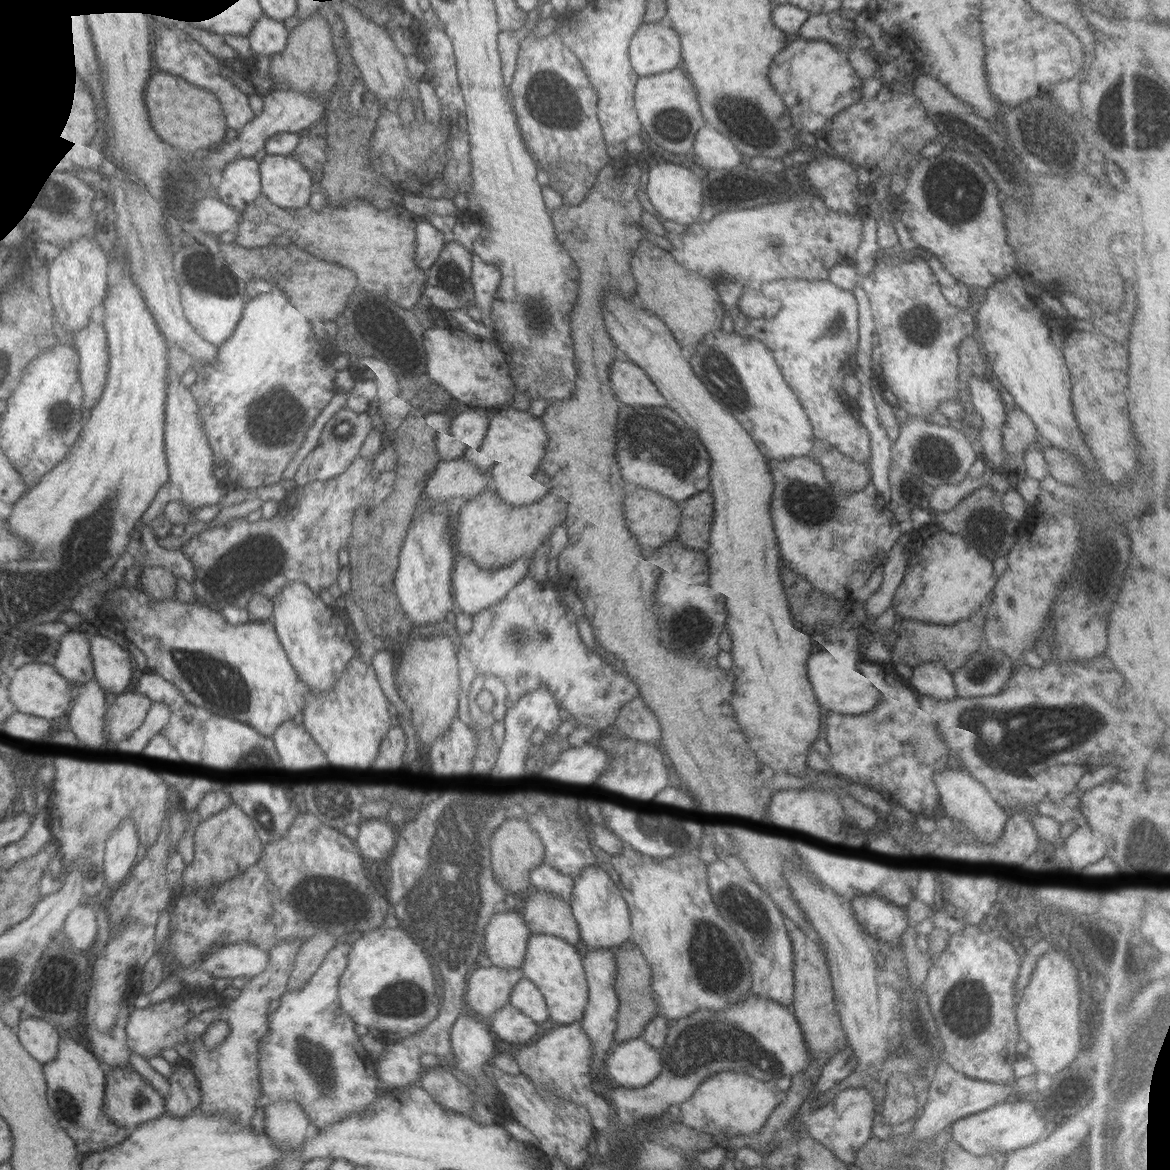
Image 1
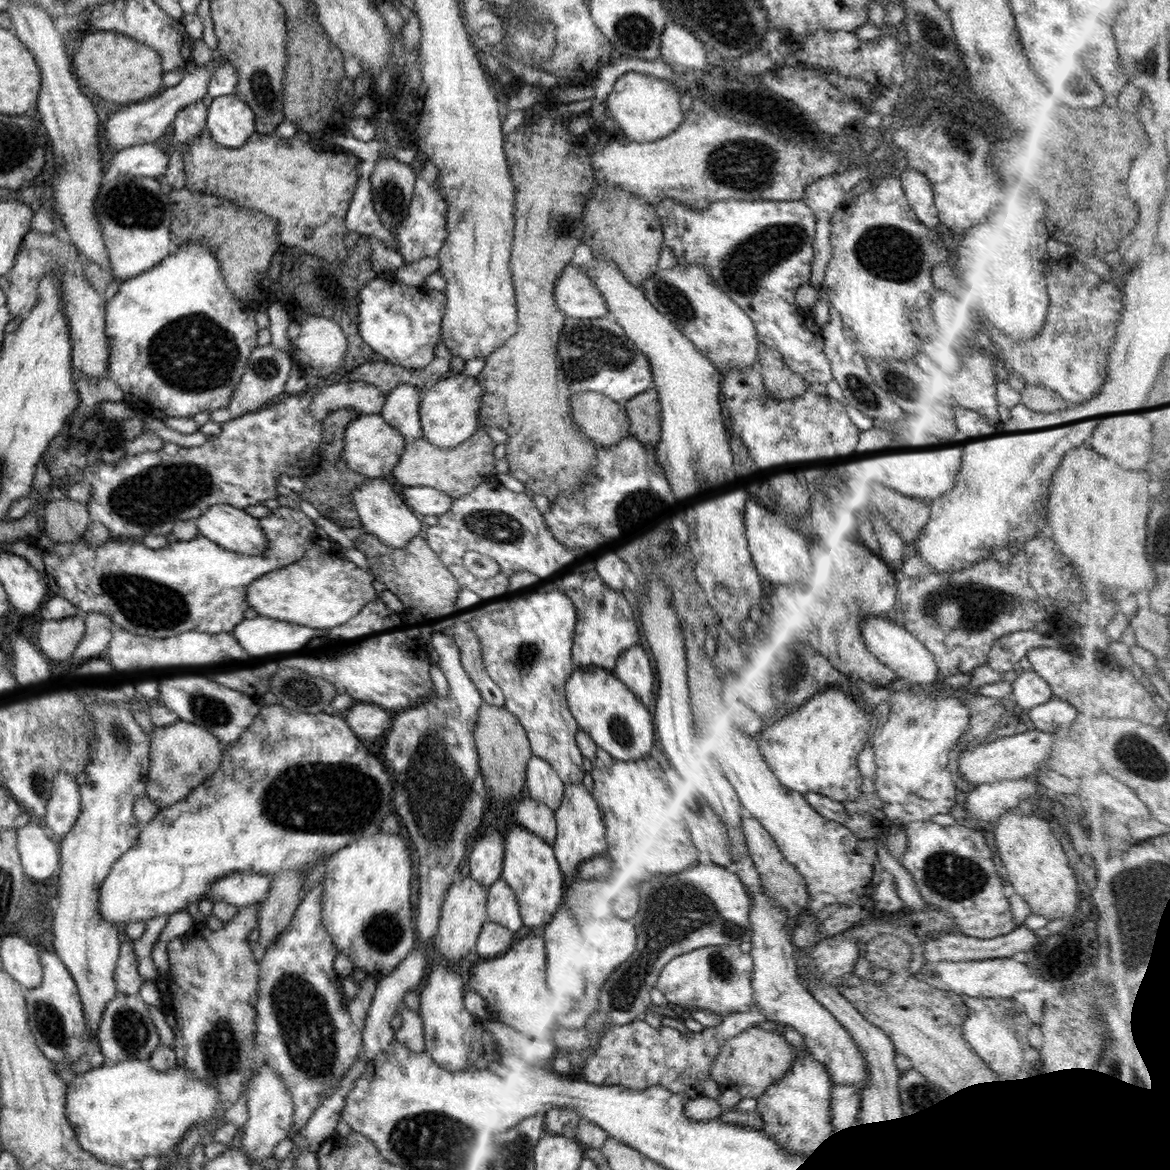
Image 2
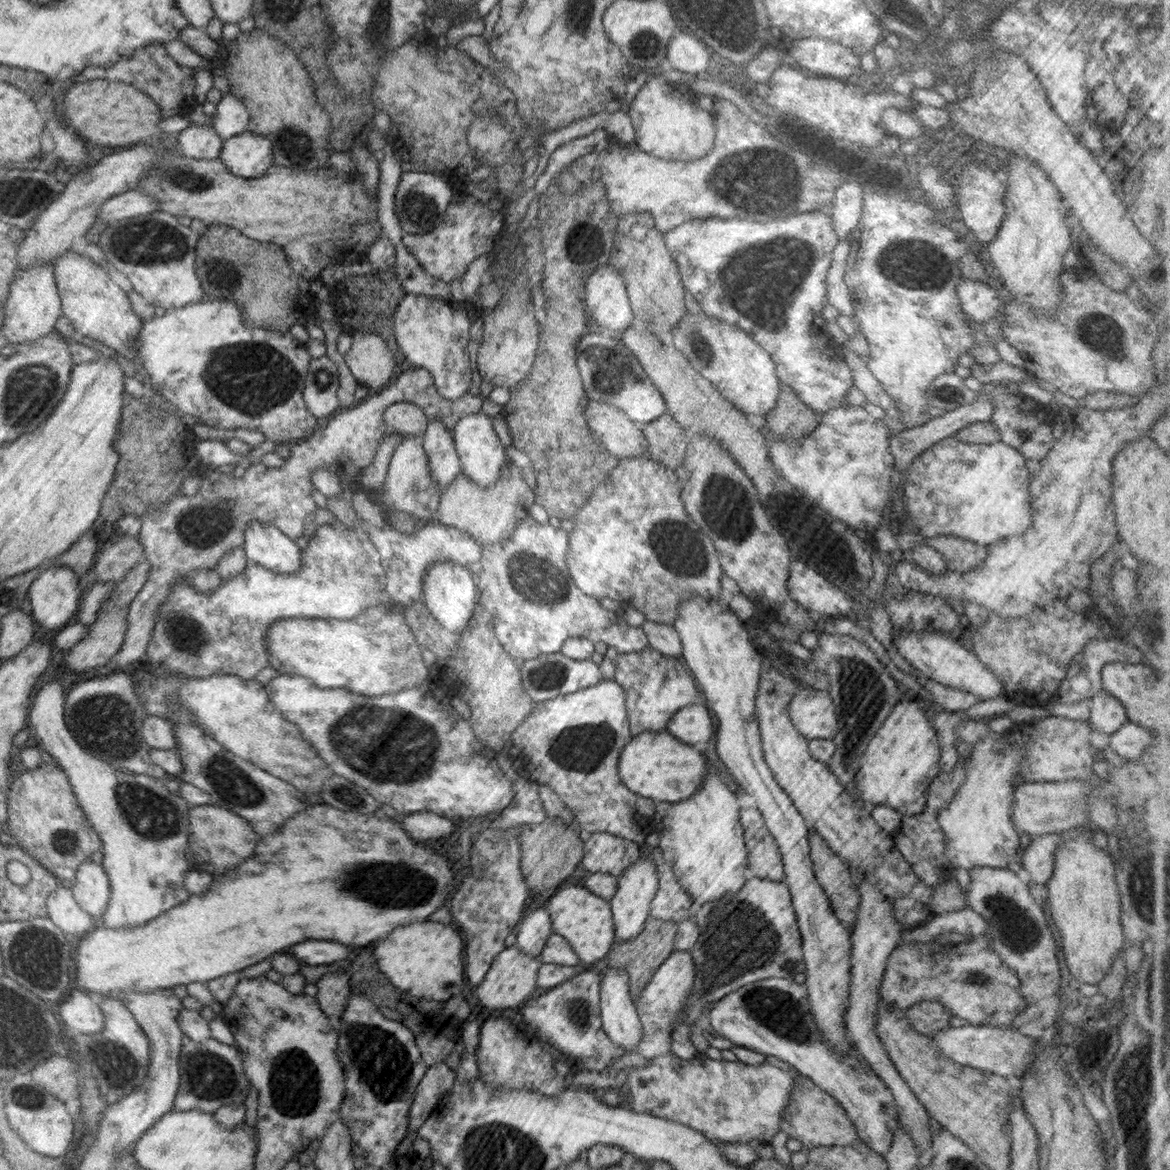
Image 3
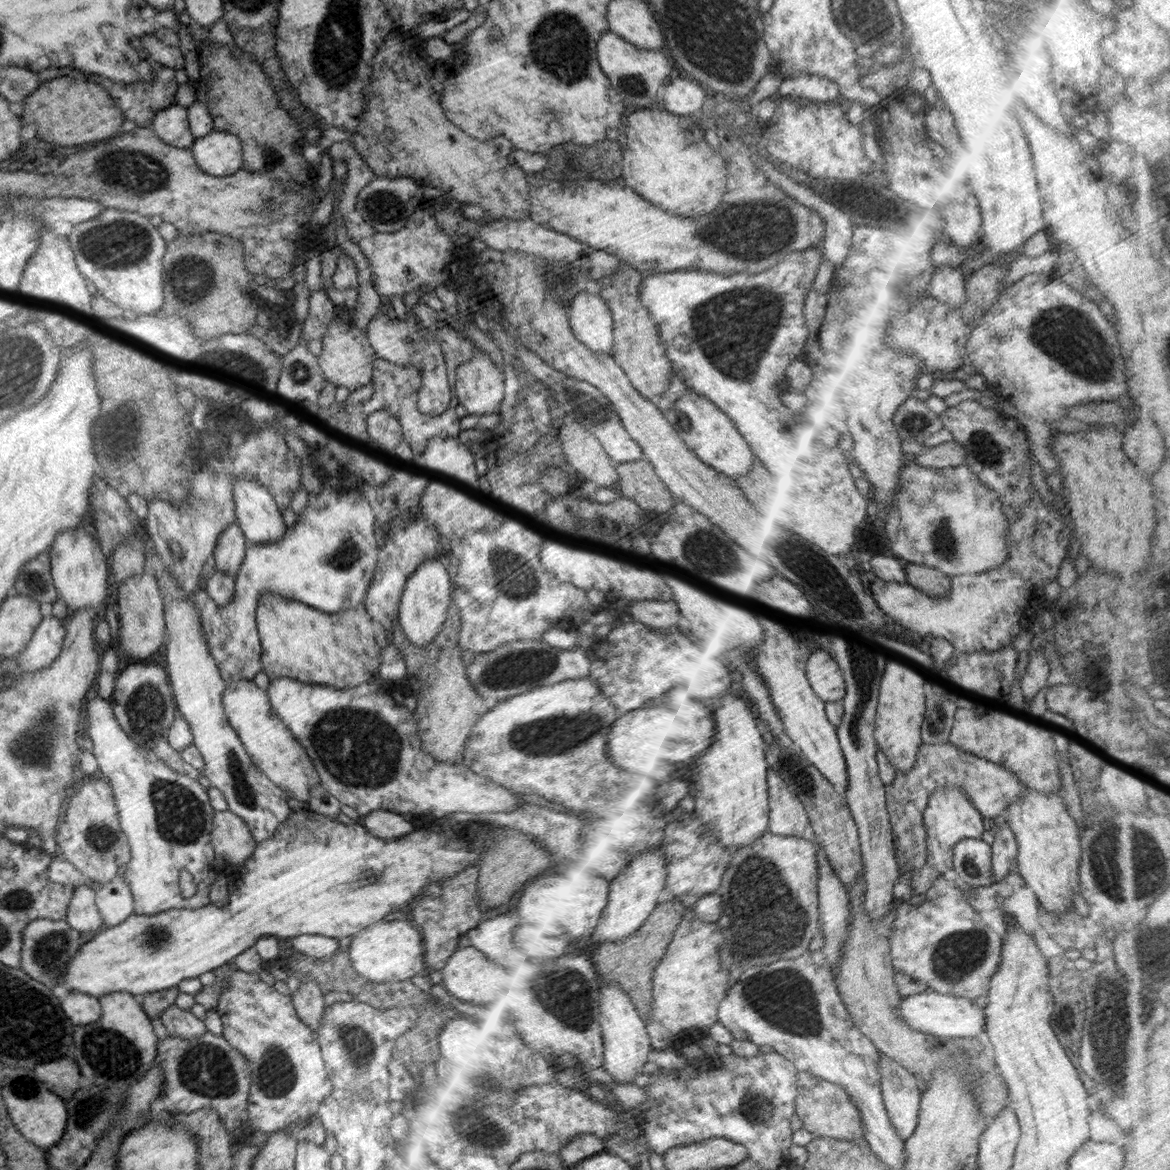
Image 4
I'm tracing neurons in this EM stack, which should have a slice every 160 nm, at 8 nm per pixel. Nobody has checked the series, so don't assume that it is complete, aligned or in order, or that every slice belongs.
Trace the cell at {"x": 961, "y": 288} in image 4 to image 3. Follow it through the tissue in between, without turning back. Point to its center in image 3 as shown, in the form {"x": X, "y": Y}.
{"x": 980, "y": 301}

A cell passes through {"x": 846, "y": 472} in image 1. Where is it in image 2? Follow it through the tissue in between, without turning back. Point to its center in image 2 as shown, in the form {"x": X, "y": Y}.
{"x": 781, "y": 383}

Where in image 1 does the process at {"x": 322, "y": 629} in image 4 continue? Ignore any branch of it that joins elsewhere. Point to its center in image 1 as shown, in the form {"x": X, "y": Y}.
{"x": 351, "y": 724}

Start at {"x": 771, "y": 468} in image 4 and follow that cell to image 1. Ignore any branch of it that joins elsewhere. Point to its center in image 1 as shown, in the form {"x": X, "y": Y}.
{"x": 813, "y": 342}

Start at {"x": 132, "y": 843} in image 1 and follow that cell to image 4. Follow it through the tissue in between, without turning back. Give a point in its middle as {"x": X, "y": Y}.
{"x": 116, "y": 901}

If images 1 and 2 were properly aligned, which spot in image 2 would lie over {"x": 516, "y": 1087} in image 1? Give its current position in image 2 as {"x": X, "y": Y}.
{"x": 489, "y": 1016}

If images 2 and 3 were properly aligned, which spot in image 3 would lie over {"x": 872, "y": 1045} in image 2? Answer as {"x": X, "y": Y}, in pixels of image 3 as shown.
{"x": 919, "y": 1117}

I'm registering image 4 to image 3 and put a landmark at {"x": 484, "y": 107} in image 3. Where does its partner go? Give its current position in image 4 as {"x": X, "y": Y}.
{"x": 457, "y": 117}

